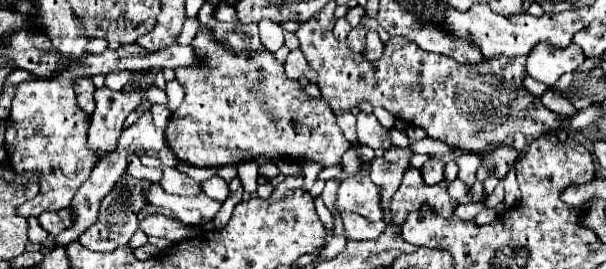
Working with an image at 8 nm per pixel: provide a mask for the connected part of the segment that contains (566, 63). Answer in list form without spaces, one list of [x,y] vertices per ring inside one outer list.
[[[539,43],[539,47],[531,49],[531,55],[527,55],[527,75],[533,79],[555,85],[555,81],[569,71],[575,71],[583,63],[585,55],[575,47],[575,43],[567,45],[563,51],[559,47],[547,47],[547,43]]]

